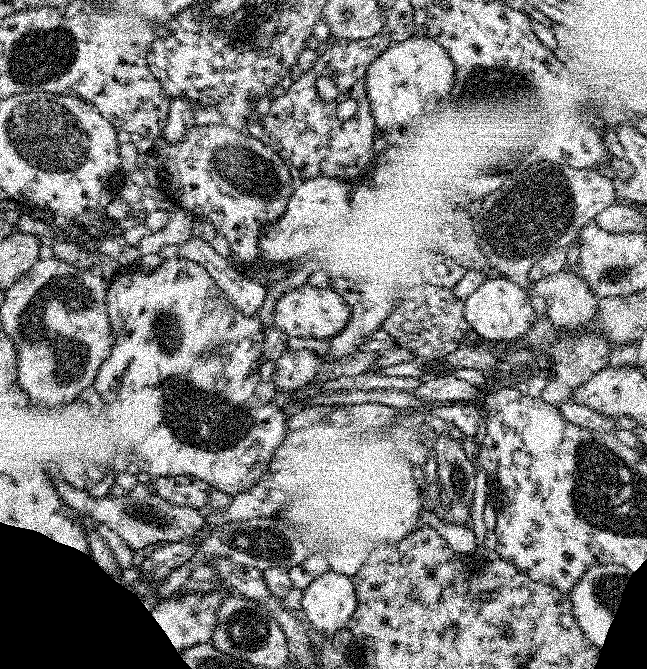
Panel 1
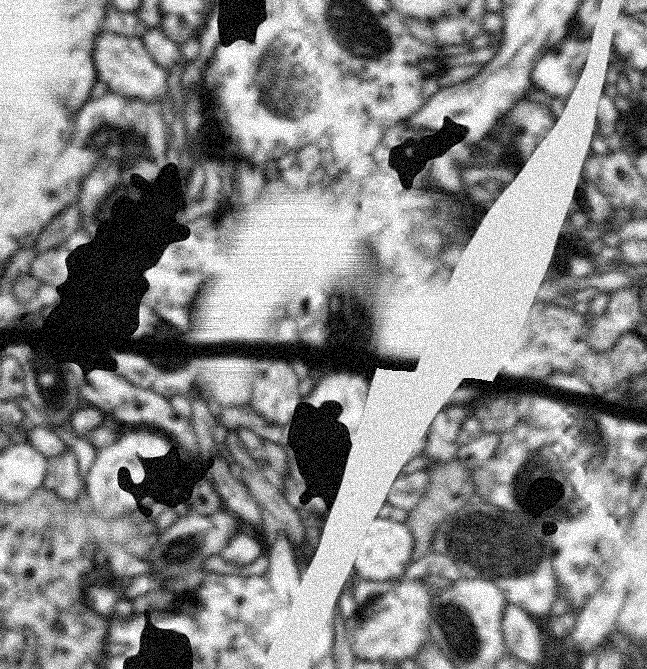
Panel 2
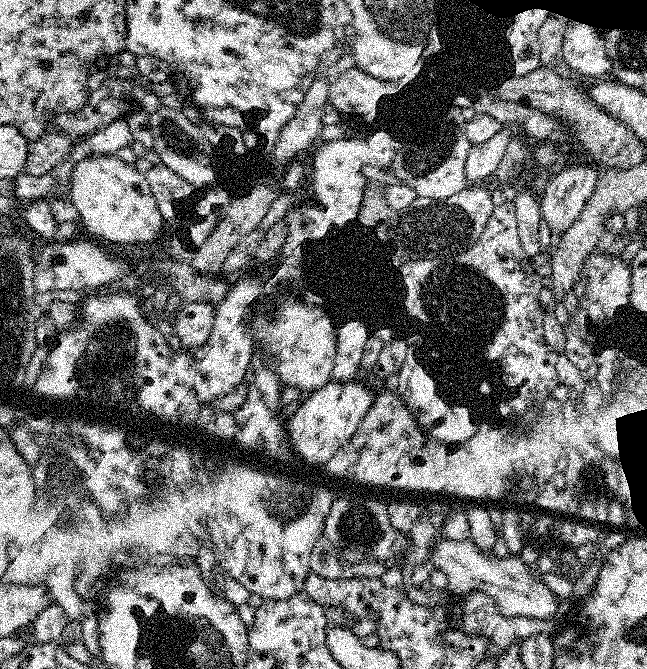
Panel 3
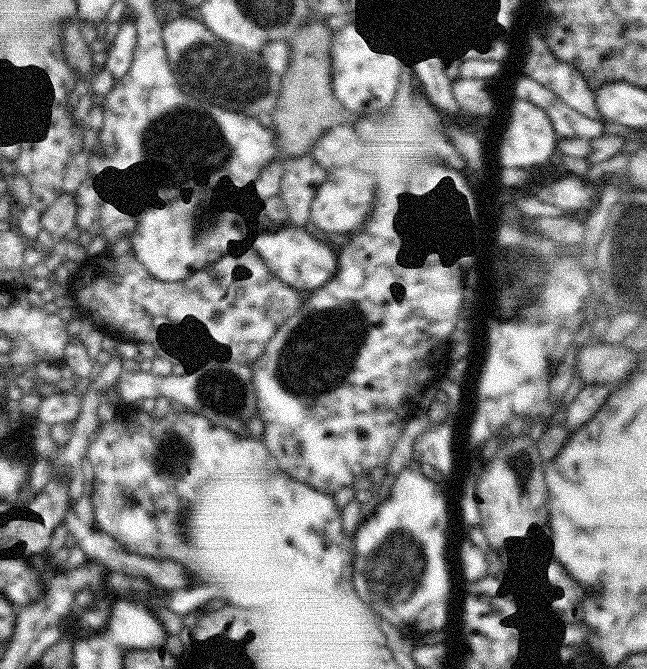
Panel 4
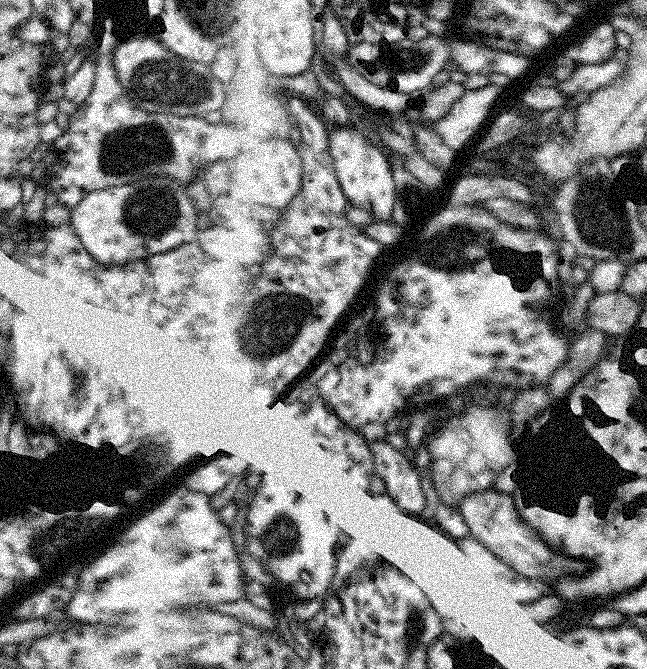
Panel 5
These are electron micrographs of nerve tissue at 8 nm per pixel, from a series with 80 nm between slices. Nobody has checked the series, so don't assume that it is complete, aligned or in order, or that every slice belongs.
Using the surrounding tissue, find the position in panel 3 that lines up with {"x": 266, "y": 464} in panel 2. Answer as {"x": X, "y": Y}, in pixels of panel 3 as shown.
{"x": 248, "y": 246}

